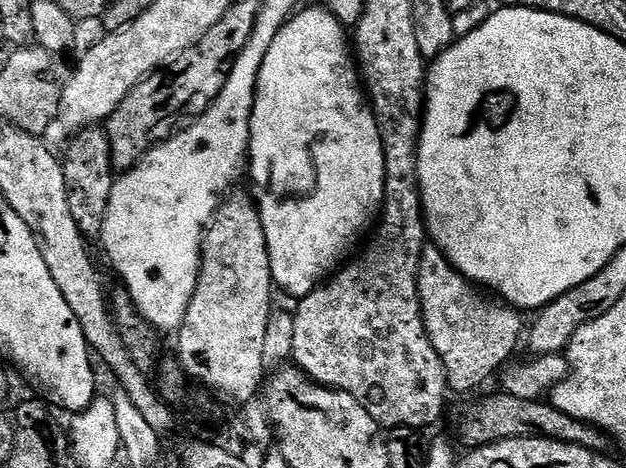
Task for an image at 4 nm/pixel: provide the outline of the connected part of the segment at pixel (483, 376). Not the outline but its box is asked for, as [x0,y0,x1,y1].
[419,244,525,394]

